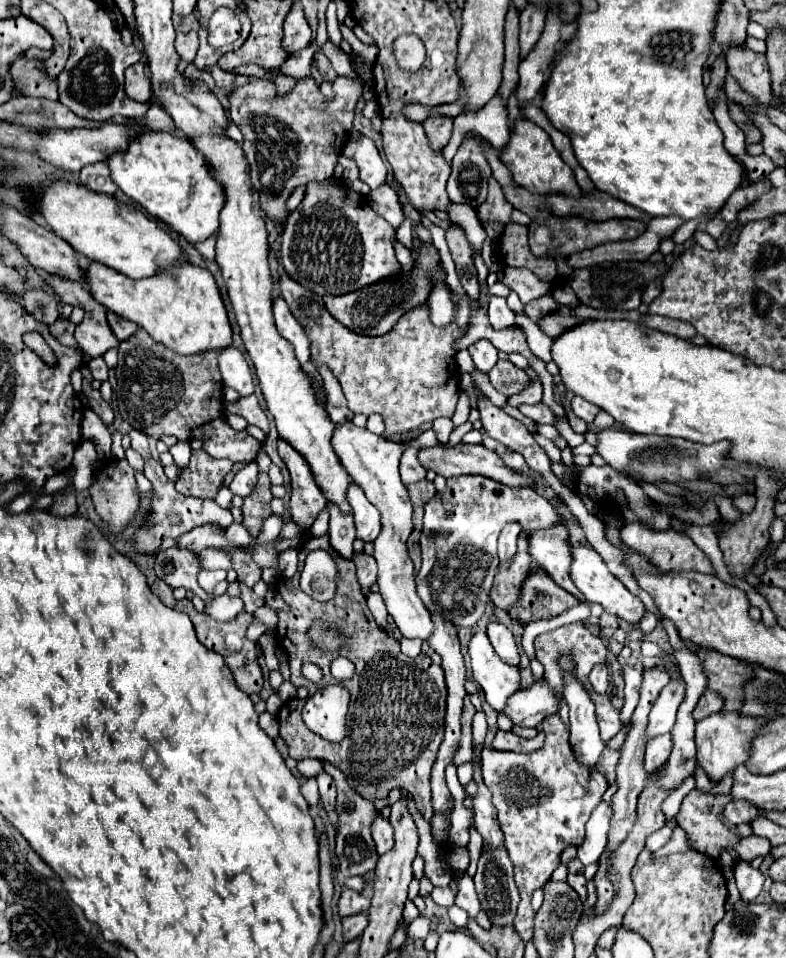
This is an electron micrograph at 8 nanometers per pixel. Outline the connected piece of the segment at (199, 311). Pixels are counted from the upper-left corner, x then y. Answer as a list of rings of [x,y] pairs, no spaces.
[[[90,262],[84,268],[86,288],[92,298],[120,318],[136,322],[156,342],[172,348],[178,354],[198,354],[204,350],[222,350],[232,344],[232,330],[222,304],[214,276],[190,262],[178,262],[170,268],[160,268],[152,278],[128,278],[110,266]]]

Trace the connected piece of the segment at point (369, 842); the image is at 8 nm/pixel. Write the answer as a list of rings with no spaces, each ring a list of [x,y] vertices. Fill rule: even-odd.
[[[324,762],[324,770],[336,780],[338,786],[338,798],[336,798],[336,814],[338,814],[338,832],[336,832],[336,856],[338,856],[338,868],[344,876],[364,876],[374,870],[378,862],[378,854],[374,848],[374,840],[370,836],[370,824],[376,816],[376,808],[366,798],[360,798],[352,786],[348,786],[348,780],[340,770],[336,770],[332,764]]]

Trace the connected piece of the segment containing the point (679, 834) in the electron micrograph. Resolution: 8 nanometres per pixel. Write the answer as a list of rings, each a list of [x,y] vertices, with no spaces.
[[[676,826],[676,830],[674,830],[670,842],[668,842],[664,848],[660,848],[654,856],[658,858],[658,856],[674,854],[674,852],[686,852],[686,850],[690,850],[690,848],[692,848],[692,846],[690,846],[690,838],[688,838],[688,834],[686,834],[680,826]]]

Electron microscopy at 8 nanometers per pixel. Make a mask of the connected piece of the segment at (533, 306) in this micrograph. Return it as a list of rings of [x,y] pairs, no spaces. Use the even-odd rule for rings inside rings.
[[[546,294],[546,296],[540,296],[540,298],[530,300],[528,304],[524,304],[524,314],[530,316],[532,320],[538,320],[540,316],[544,316],[544,314],[556,310],[556,308],[558,308],[556,300],[550,294]]]

